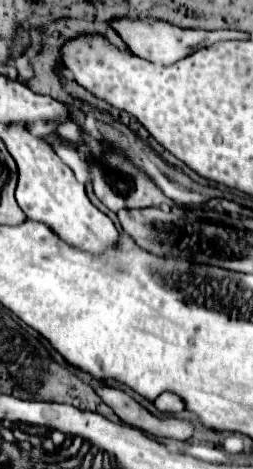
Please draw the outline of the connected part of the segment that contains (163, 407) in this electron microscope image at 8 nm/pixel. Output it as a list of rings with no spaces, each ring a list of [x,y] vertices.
[[[163,392],[157,400],[155,400],[155,406],[159,412],[169,412],[169,414],[179,414],[185,404],[183,404],[183,398],[173,394],[173,392]]]

